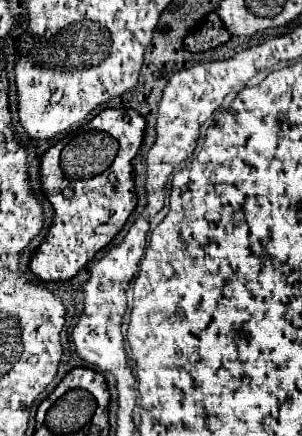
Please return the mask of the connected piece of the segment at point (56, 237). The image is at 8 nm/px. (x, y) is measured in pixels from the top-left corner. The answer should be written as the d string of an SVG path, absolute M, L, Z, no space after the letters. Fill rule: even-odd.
M104 109L92 119L92 129L112 133L112 137L116 137L116 145L120 145L120 153L116 153L116 161L112 161L112 169L108 169L108 173L100 173L100 177L92 177L88 181L68 181L68 177L60 173L60 149L64 149L64 139L50 147L40 161L42 193L54 209L54 221L46 239L32 253L30 271L44 283L72 279L114 239L136 207L132 159L142 143L144 119L132 109Z

